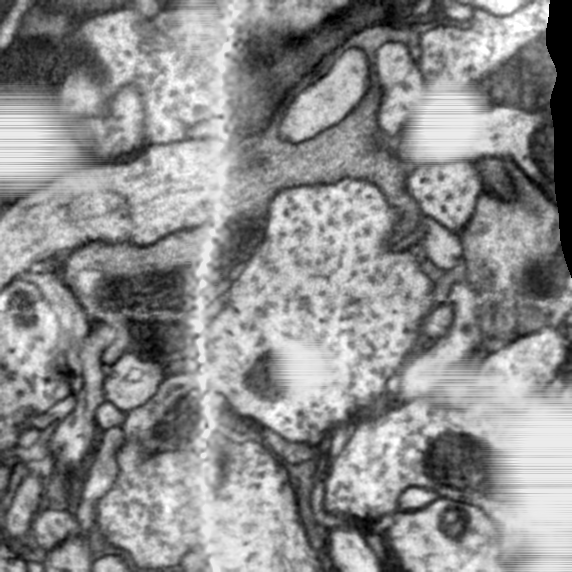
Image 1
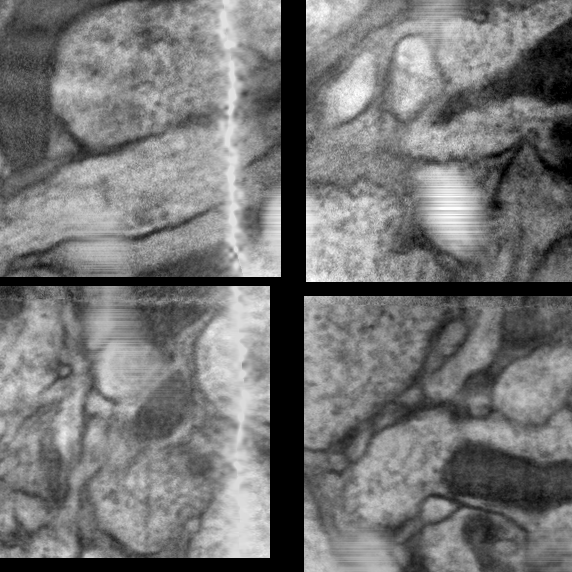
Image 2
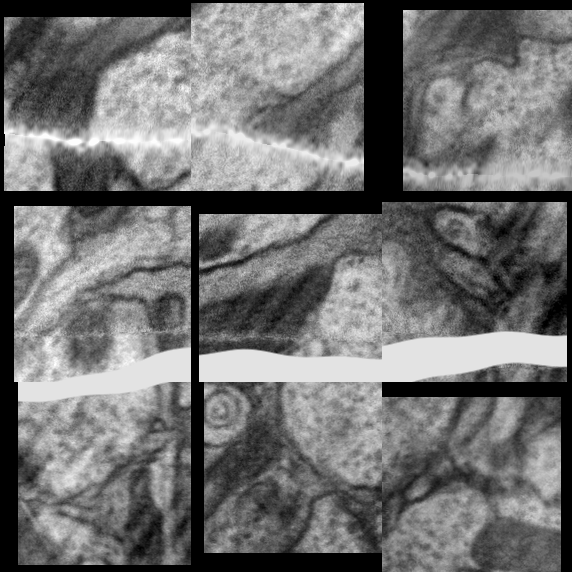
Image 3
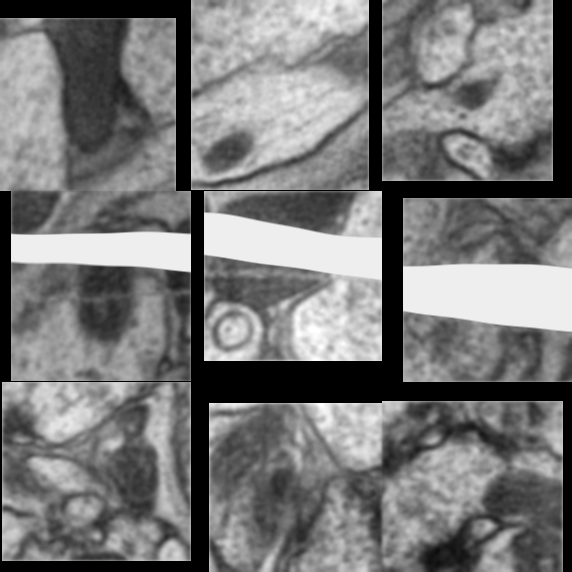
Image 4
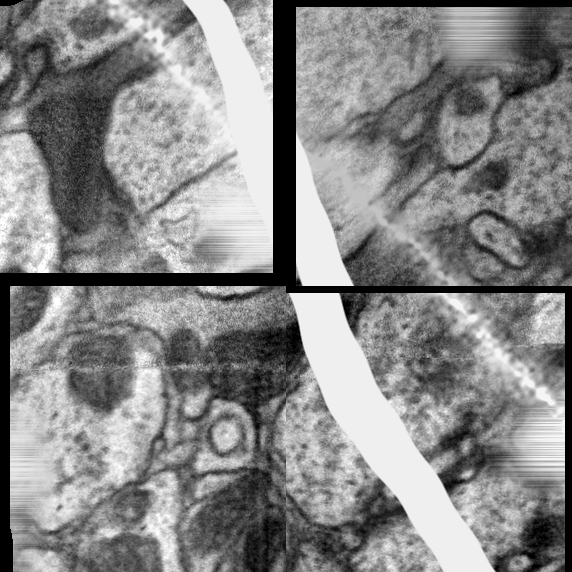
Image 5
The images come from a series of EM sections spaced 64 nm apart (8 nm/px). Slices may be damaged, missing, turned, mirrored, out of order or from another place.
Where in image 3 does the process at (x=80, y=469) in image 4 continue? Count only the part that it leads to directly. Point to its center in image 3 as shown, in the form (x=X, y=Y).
(x=82, y=541)

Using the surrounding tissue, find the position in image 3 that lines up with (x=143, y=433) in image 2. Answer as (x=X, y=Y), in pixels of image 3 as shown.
(x=231, y=472)

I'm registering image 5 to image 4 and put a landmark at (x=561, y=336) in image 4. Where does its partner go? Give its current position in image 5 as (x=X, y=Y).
(x=544, y=349)

